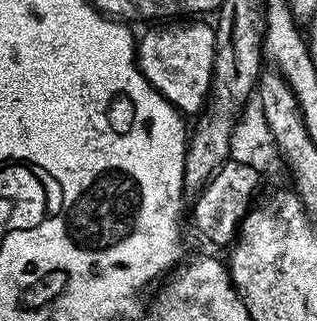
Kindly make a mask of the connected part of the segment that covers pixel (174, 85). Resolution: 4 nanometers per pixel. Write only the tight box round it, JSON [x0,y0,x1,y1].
[136,21,214,116]

